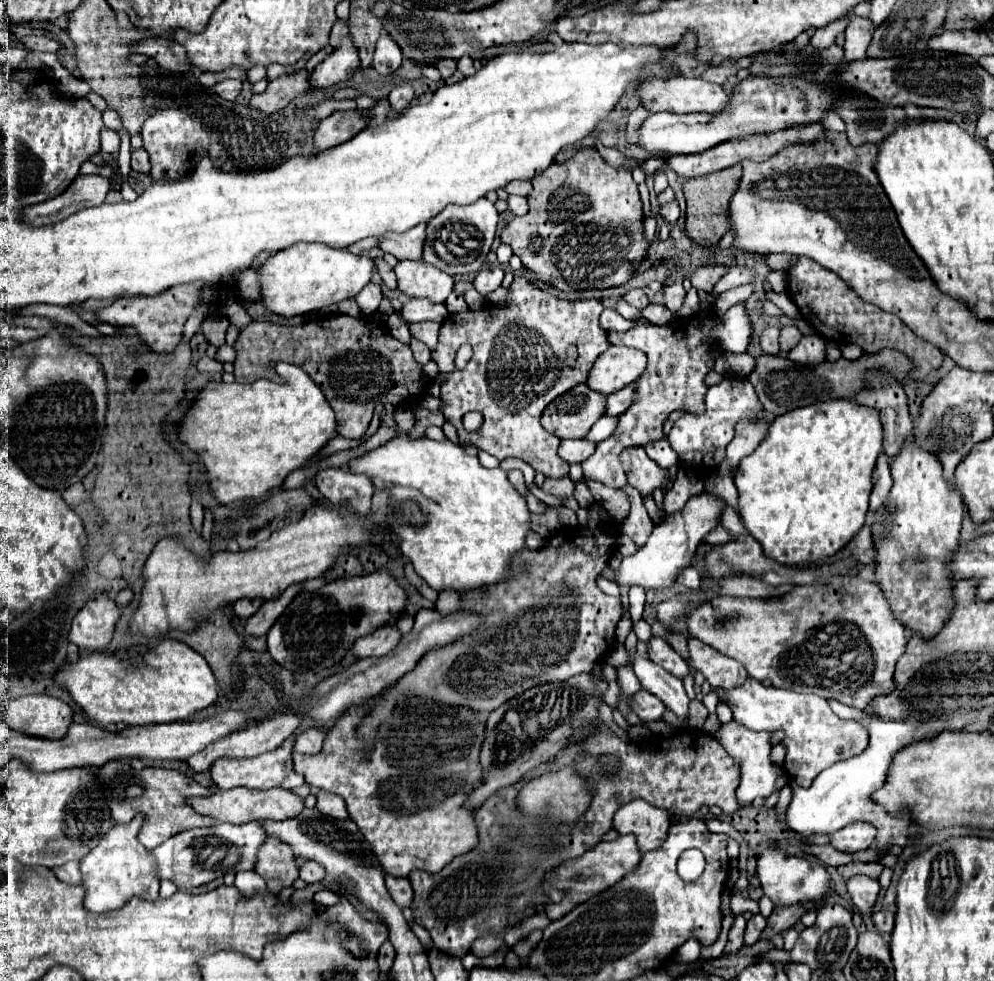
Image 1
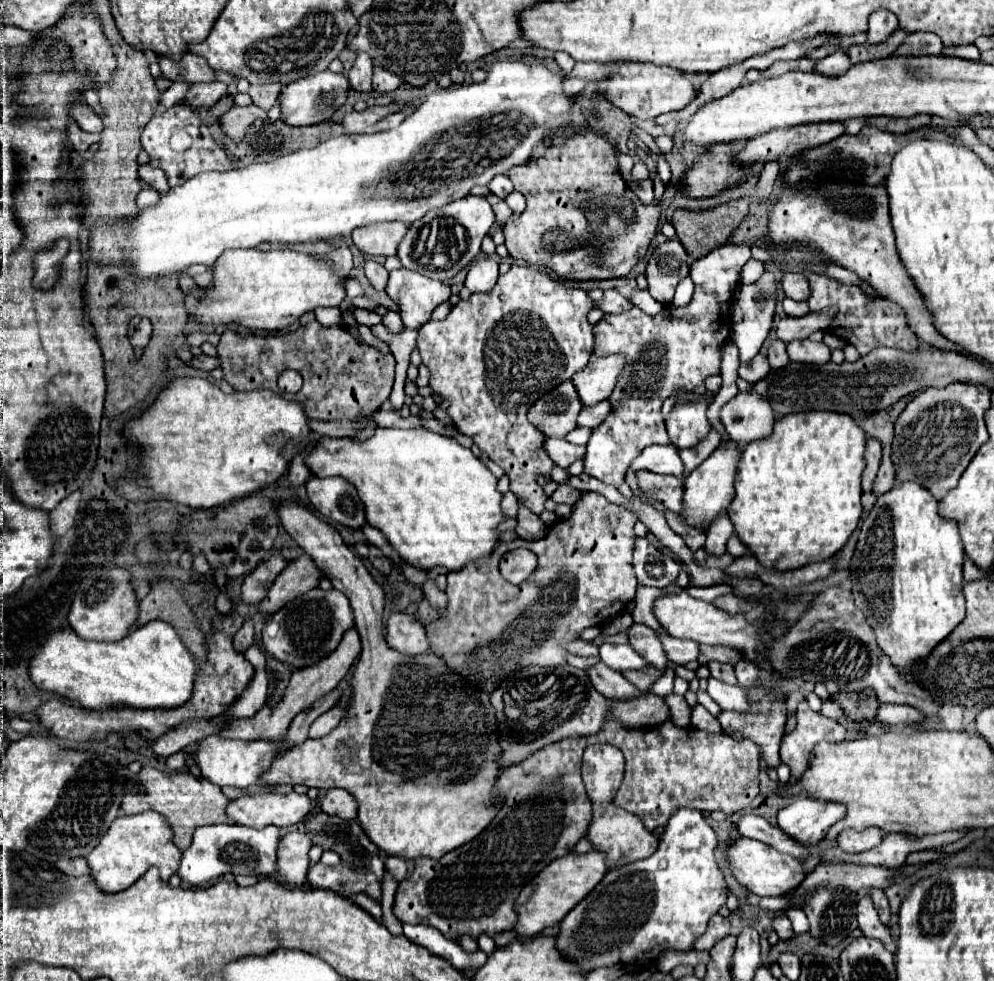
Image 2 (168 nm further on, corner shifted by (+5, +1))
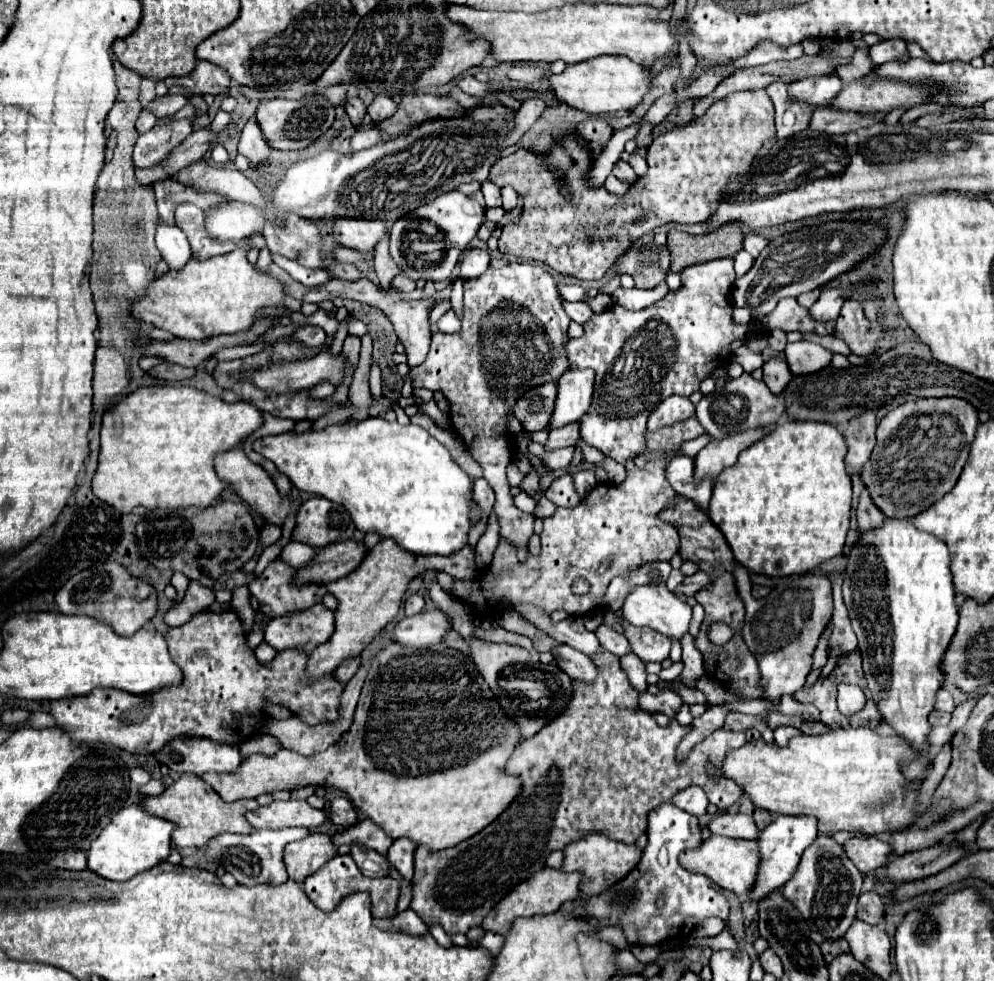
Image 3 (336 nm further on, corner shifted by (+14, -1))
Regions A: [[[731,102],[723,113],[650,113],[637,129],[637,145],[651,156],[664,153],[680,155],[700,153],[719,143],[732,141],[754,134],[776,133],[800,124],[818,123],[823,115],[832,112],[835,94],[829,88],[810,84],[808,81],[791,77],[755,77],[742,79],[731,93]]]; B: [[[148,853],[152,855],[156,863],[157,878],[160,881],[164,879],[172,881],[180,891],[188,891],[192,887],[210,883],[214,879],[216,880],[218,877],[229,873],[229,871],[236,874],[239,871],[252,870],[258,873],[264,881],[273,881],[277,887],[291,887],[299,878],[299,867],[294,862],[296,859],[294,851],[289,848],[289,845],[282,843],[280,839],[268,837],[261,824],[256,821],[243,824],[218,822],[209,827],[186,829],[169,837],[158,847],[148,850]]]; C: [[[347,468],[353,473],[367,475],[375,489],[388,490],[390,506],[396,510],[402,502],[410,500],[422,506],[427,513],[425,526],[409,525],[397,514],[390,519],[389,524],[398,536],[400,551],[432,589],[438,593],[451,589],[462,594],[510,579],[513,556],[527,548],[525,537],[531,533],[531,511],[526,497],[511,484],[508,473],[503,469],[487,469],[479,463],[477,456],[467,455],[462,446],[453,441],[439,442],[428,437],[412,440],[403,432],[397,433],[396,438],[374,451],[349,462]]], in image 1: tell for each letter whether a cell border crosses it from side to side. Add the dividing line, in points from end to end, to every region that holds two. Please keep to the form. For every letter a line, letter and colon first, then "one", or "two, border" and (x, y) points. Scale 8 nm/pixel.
A: one
B: two, border (268, 839), (258, 847), (253, 869)
C: one

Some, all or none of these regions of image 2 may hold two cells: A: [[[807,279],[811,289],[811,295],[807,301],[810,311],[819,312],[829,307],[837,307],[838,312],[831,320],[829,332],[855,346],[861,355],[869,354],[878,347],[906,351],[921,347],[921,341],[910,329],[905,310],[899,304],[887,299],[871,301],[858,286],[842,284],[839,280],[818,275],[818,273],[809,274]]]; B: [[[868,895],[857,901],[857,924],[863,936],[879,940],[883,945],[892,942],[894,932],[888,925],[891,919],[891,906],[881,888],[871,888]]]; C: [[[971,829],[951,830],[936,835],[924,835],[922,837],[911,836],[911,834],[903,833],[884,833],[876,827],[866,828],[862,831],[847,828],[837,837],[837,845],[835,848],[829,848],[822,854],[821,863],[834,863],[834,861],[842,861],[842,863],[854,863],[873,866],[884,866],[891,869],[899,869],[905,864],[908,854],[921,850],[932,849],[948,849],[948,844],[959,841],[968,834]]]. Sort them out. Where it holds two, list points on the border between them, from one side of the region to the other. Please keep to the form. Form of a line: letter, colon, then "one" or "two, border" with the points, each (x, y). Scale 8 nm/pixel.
A: one
B: two, border (869, 894), (879, 919), (887, 926)
C: two, border (885, 833), (876, 845), (869, 850), (859, 853), (848, 853), (836, 845)

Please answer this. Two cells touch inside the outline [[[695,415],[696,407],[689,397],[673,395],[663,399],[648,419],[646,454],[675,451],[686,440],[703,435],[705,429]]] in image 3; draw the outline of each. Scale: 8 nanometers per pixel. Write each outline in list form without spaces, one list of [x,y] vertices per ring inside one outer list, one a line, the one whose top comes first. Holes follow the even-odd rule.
[[[679,395],[668,396],[663,399],[656,410],[650,414],[648,419],[648,431],[656,433],[657,430],[685,423],[696,415],[696,407],[691,403],[689,397]]]
[[[696,416],[685,423],[681,422],[678,425],[657,430],[656,433],[648,431],[646,432],[648,439],[646,454],[675,451],[686,440],[693,440],[703,435],[704,432],[705,429],[702,429]]]

